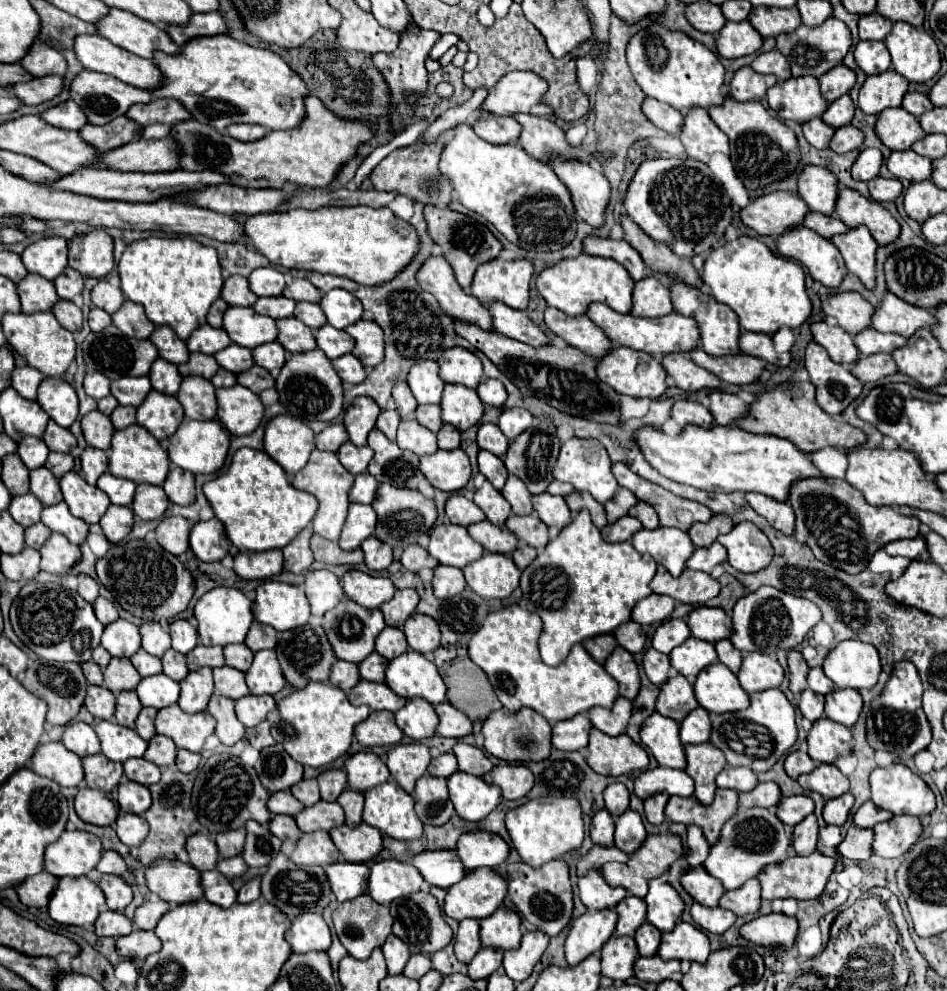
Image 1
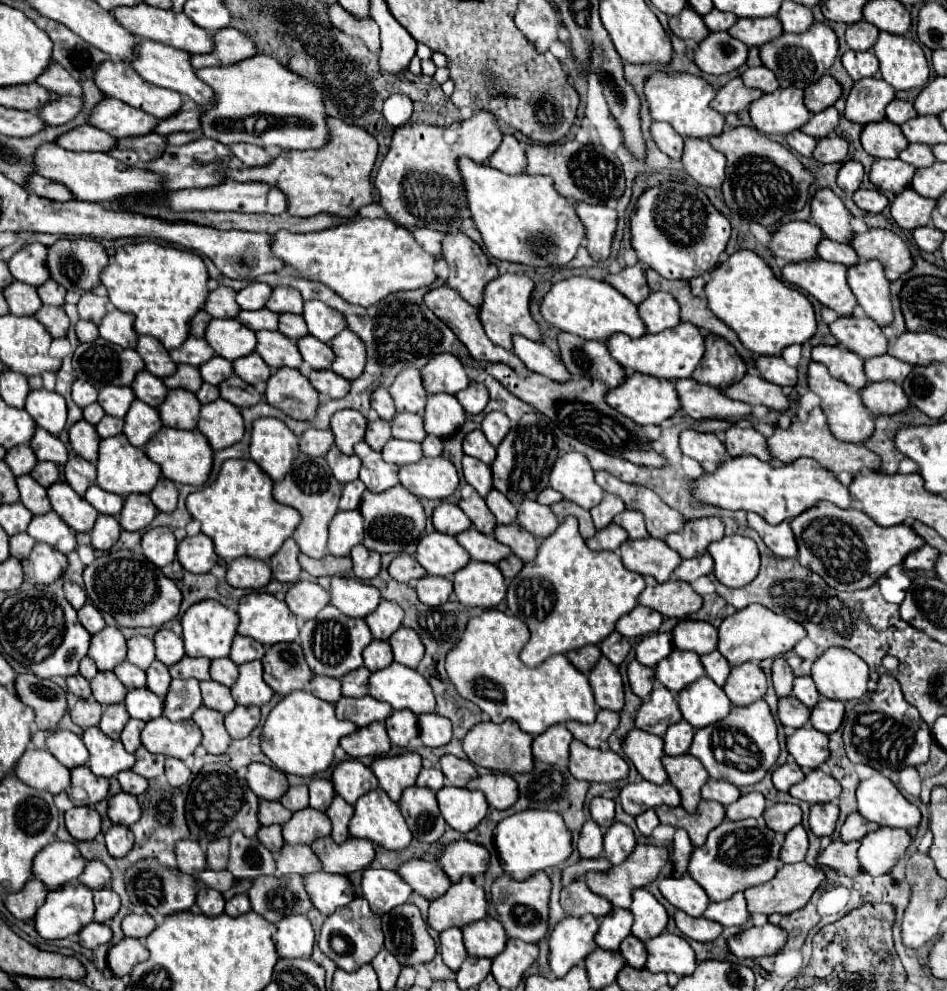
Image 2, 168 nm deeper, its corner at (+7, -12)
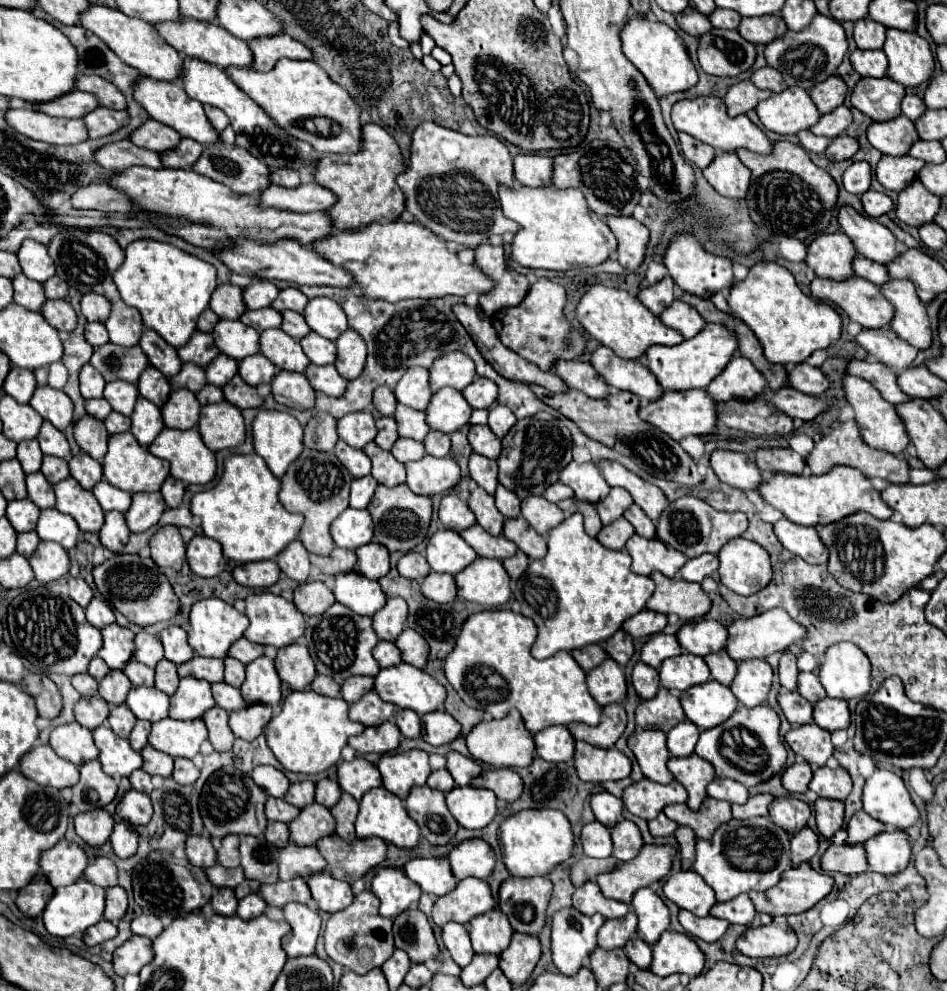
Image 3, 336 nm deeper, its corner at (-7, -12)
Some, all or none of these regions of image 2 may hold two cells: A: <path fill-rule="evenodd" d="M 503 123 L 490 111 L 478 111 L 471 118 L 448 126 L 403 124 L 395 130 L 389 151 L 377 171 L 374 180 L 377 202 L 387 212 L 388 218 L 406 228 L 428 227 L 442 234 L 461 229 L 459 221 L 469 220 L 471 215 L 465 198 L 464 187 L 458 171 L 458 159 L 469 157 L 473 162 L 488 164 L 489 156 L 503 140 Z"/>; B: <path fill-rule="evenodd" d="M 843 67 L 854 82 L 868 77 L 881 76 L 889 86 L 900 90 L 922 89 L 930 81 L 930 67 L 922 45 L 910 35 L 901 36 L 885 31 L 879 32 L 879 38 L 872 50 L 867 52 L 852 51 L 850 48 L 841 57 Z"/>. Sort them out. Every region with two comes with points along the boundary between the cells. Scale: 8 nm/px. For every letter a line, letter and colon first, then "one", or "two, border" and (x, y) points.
A: one
B: two, border (872, 50), (878, 62), (880, 75)

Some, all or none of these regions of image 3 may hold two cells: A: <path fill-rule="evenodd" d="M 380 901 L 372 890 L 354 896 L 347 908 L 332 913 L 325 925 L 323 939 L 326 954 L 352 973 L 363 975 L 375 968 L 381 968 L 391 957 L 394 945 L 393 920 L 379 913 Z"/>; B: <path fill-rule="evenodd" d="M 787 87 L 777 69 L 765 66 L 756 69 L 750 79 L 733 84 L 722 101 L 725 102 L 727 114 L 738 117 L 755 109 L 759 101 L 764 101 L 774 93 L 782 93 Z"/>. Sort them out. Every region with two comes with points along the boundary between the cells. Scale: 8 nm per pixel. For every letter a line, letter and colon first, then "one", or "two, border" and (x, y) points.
A: one
B: two, border (749, 80), (758, 88), (767, 89), (772, 93)

